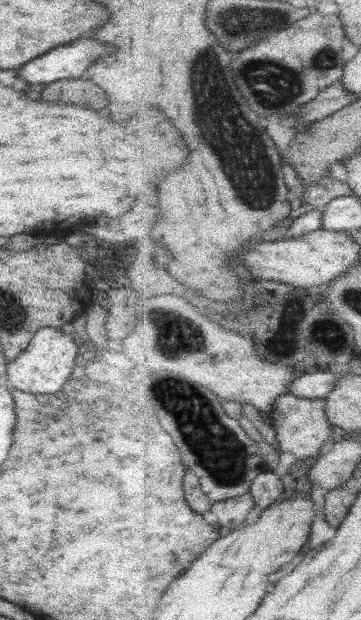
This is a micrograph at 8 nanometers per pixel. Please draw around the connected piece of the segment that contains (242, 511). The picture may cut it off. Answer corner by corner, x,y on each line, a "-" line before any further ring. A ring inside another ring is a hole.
252,493
237,498
215,501
211,512
215,514
217,522
222,526
233,526
234,529
242,528
247,520
248,513
255,507

